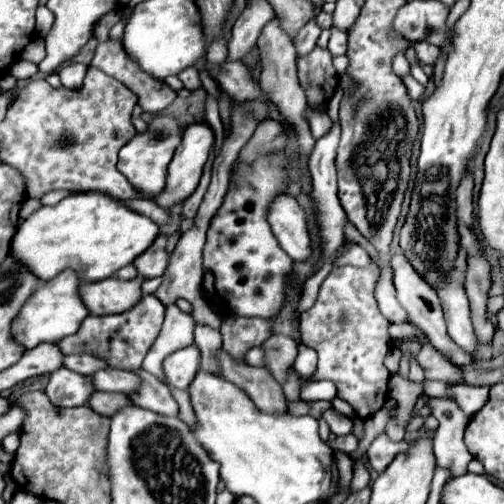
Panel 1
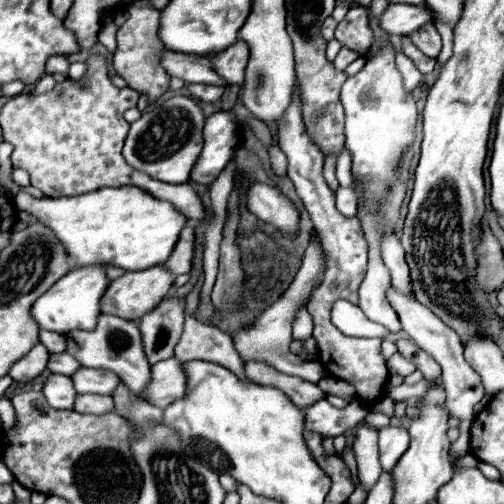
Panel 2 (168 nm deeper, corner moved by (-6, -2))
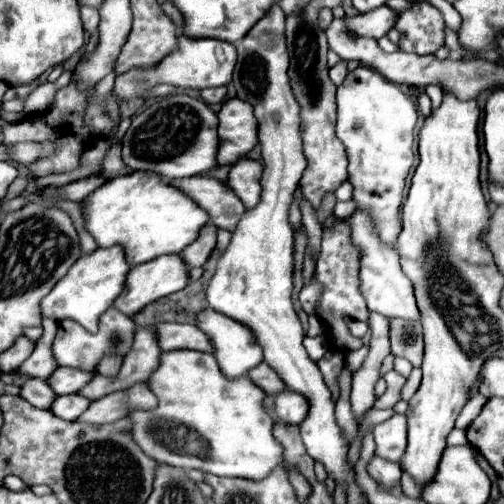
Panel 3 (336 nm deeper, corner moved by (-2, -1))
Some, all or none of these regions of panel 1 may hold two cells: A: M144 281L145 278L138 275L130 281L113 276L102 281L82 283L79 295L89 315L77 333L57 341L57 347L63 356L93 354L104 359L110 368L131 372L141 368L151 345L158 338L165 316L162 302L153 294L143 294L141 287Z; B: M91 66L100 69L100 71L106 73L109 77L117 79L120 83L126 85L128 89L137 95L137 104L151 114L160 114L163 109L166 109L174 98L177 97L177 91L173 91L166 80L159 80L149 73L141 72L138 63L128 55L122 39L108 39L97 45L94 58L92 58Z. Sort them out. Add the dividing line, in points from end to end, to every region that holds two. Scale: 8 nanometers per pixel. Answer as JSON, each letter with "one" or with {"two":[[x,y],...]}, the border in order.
{"A":{"two":[[143,294],[139,301],[121,312],[89,315]]},"B":"one"}

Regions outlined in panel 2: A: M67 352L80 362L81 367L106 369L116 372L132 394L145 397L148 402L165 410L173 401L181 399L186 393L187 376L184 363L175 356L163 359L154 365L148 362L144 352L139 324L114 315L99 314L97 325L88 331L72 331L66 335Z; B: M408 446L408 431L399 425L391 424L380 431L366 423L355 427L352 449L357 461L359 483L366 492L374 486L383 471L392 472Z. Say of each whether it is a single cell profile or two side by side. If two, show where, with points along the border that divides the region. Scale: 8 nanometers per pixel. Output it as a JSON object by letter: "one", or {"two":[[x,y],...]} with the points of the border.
{"A":{"two":[[150,365],[150,381],[147,384],[144,396]]},"B":{"two":[[377,431],[378,460],[383,470]]}}

